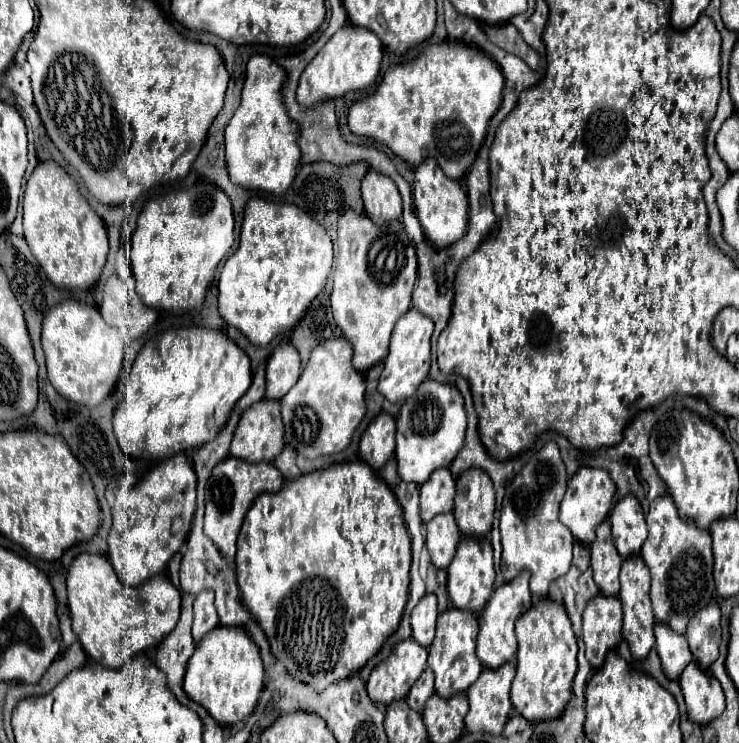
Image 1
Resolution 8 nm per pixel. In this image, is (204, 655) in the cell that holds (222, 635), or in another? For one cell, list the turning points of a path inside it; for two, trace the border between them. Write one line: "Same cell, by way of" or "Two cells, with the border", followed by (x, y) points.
Same cell, by way of (211, 646)

